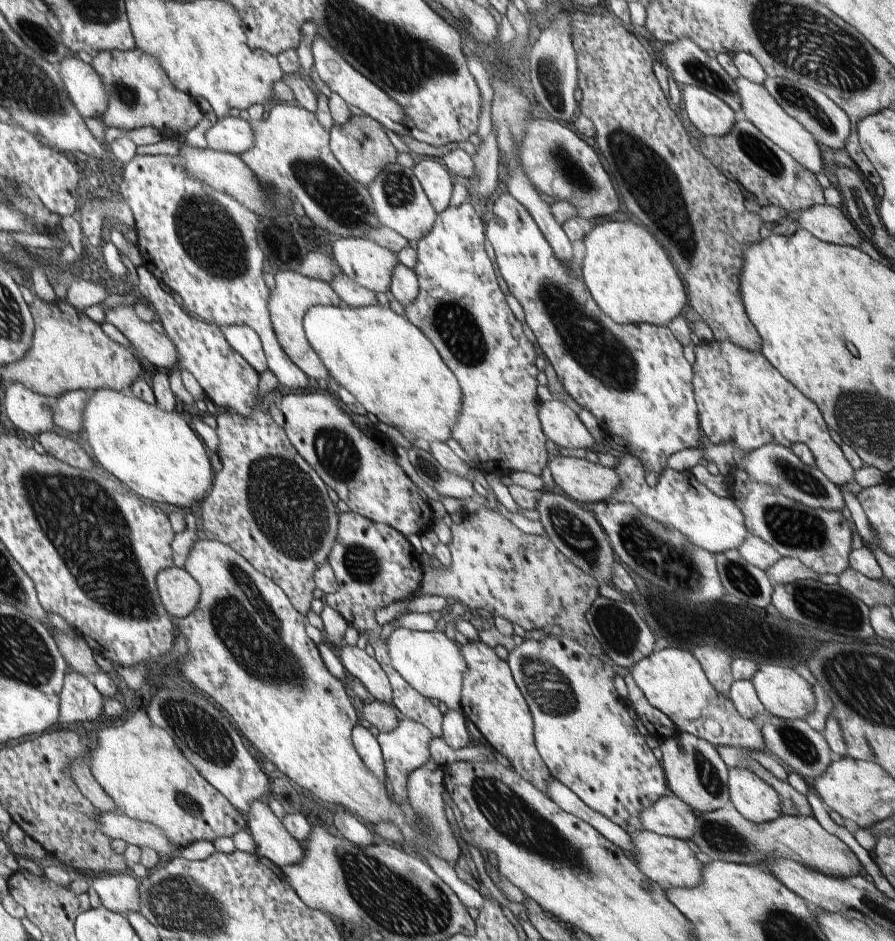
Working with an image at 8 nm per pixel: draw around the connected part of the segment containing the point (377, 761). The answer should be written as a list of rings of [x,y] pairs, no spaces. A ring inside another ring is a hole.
[[[362,725],[355,726],[353,742],[365,765],[386,785],[382,747],[377,736],[374,736],[374,734],[370,732],[370,729]]]

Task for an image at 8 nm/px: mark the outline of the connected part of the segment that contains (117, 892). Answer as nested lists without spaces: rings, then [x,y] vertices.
[[[122,873],[98,874],[98,878],[92,880],[92,888],[96,890],[102,906],[121,915],[139,910],[139,882]]]

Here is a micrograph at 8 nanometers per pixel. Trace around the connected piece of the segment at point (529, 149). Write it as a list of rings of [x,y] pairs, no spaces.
[[[529,120],[521,144],[521,165],[542,196],[568,201],[577,208],[577,216],[590,220],[612,216],[620,208],[610,174],[602,168],[598,154],[570,128],[557,120]]]

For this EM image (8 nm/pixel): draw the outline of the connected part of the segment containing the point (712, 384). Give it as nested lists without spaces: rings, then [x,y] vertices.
[[[730,341],[701,342],[694,348],[696,400],[701,416],[701,425],[712,444],[731,442],[736,450],[749,453],[768,443],[783,444],[790,447],[794,443],[804,443],[815,458],[815,466],[826,475],[828,480],[839,486],[854,480],[854,469],[845,459],[844,453],[828,431],[820,409],[800,392],[771,362],[760,352],[746,350]]]

